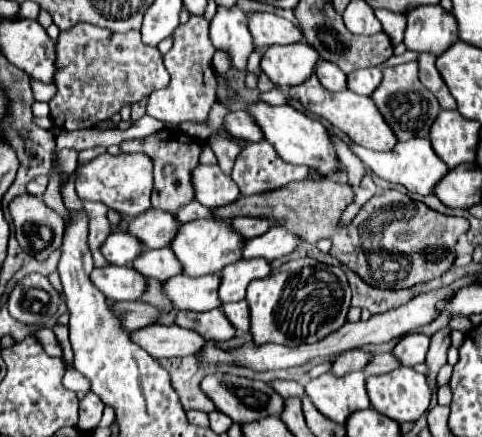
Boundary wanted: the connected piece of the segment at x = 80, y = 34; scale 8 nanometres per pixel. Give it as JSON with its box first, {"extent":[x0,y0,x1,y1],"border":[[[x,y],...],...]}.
{"extent":[48,23,170,131],"border":[[[76,23],[72,29],[62,31],[56,41],[56,79],[54,85],[58,87],[56,97],[48,103],[50,117],[58,129],[76,131],[76,129],[90,129],[98,123],[110,119],[114,113],[120,111],[124,103],[138,103],[140,99],[148,97],[152,91],[162,89],[170,83],[170,75],[164,67],[162,53],[158,47],[148,47],[140,39],[140,31],[126,31],[114,33],[110,29],[96,27],[92,23]]]}

